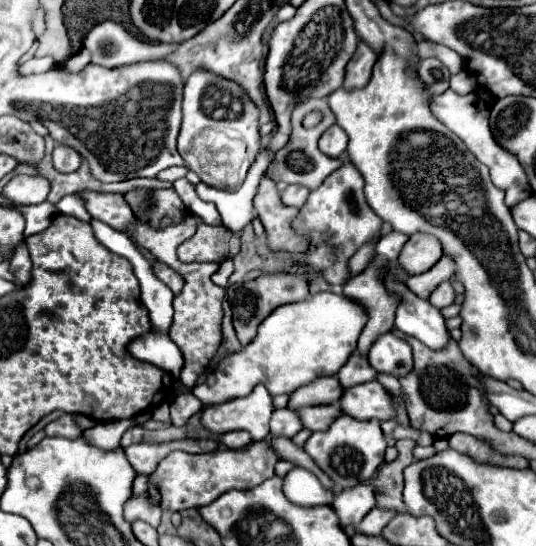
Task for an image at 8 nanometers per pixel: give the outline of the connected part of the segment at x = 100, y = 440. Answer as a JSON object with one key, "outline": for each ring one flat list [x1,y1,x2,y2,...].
{"outline":[[134,418,132,420,108,420,108,422,96,424,94,428,88,428,84,436,94,446,100,446,100,448,104,446,104,450,114,450,120,446,122,434,132,426,136,426]]}

